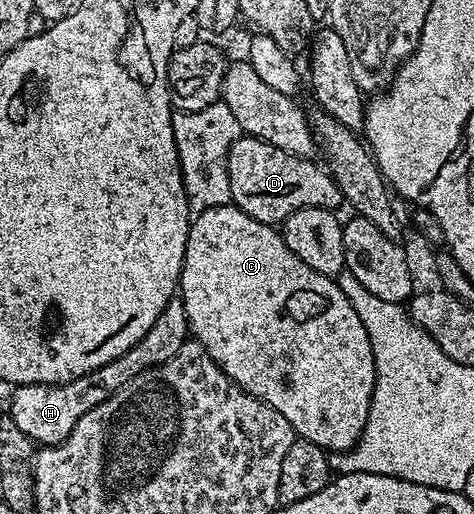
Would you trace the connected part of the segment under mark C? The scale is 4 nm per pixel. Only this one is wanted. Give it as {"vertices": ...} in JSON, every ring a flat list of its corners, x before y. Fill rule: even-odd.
{"vertices":[[234,204,217,206,196,215,191,221,191,229,187,235,183,269,179,275,178,295,181,297,187,315,187,326,190,335,207,348,207,353,221,366,221,370,237,386,241,386,249,394,253,394,261,402,273,406,281,418,285,418,293,426,296,437,313,442,318,448,328,453,348,452,355,446,365,430,365,422,369,414,369,406,375,389,375,355,369,342,369,334,365,326,361,326,361,318,357,318,357,310,349,306,349,298,339,289,338,283,325,274,317,274,313,266,305,266,289,246,285,246,282,231,270,224,257,222,257,218,249,218]]}

